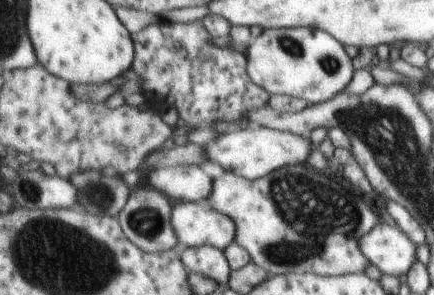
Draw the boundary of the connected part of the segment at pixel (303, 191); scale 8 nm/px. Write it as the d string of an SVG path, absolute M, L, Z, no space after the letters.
M303 164L277 169L256 181L224 170L222 175L212 179L212 193L208 203L212 209L228 214L236 222L235 241L250 252L251 261L267 271L269 277L289 273L341 276L363 272L370 262L360 253L359 240L381 221L376 211L366 201L362 201L362 197L348 189L348 179L340 183L329 177L329 173Z

